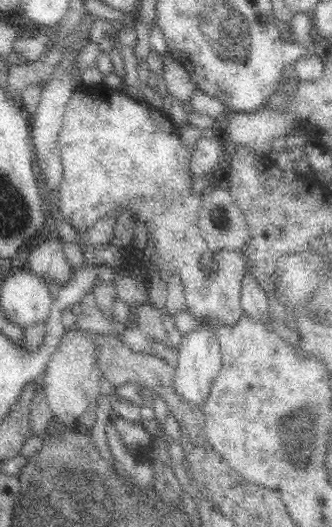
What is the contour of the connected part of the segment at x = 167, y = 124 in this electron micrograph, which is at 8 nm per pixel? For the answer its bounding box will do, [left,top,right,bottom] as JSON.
[56,81,247,325]

